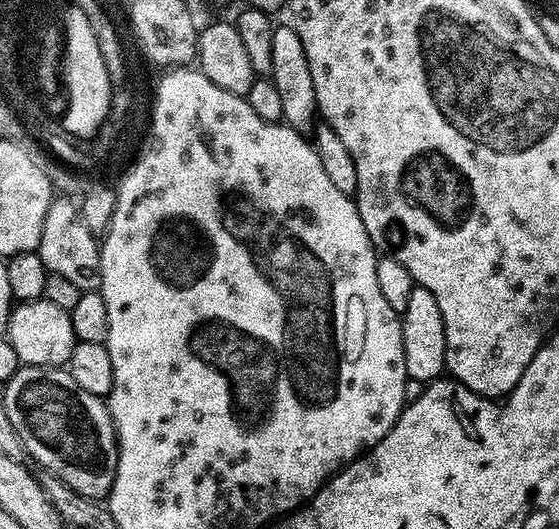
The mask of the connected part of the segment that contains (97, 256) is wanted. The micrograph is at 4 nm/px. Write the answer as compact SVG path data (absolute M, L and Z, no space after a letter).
M64 196L54 197L53 203L47 208L47 220L43 220L43 236L36 253L43 260L46 270L50 274L64 276L71 280L83 292L98 289L101 285L101 248L98 239L88 230L87 224L81 219L78 203L74 199Z

